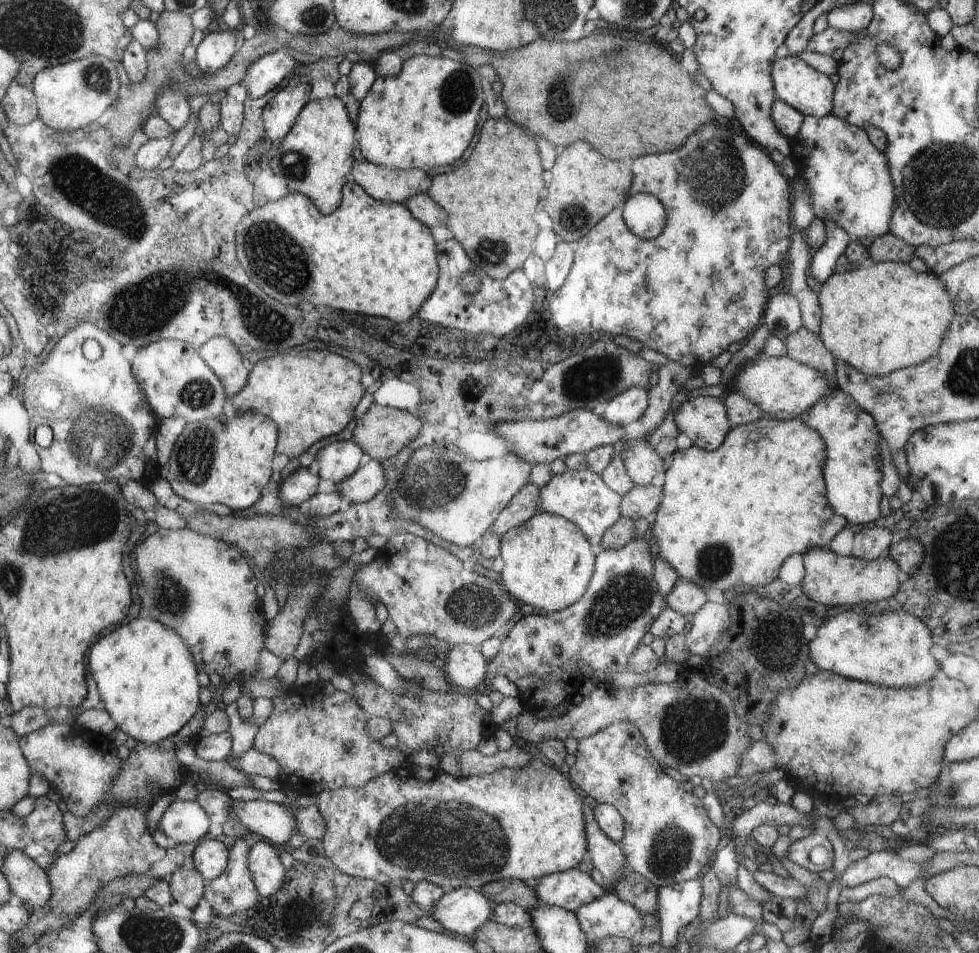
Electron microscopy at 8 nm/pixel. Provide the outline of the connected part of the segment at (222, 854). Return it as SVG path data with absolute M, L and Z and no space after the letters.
M217 839L202 840L193 851L195 869L206 879L221 876L228 868L229 850Z

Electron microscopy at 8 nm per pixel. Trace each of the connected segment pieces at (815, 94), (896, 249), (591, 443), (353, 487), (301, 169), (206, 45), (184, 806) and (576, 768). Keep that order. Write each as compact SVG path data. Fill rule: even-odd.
M788 55L773 62L771 77L776 98L789 104L804 116L823 117L831 114L835 84L830 77L808 66L800 57Z
M888 232L884 236L876 237L867 247L869 257L874 263L892 261L909 263L915 257L915 246Z
M577 408L566 411L560 416L542 420L518 420L504 422L496 428L500 436L513 444L513 453L532 464L547 463L560 456L570 456L574 453L587 453L602 445L616 446L625 435L624 427L608 422L602 415L596 415L589 408Z
M371 459L348 478L340 481L336 488L345 502L363 503L372 500L386 486L386 470L382 462Z
M336 96L309 101L298 113L290 134L279 145L278 150L270 153L270 166L273 172L288 180L290 193L308 195L324 214L333 213L341 205L342 186L346 184L346 174L352 174L354 166L354 156L352 156L354 154L354 124L348 118L344 102L338 100Z
M214 27L205 32L205 37L197 47L195 56L196 66L198 66L200 73L204 74L206 77L208 75L213 75L217 70L229 64L234 56L234 52L236 52L236 38L234 38L234 34L228 32L227 27L226 32L222 32L221 27Z
M174 801L163 812L158 829L177 843L198 842L210 830L210 818L197 801Z
M615 722L596 734L580 739L575 756L576 762L566 767L570 780L583 795L596 803L612 804L624 819L625 829L619 844L624 851L628 869L641 874L654 886L669 887L692 880L709 868L724 833L710 820L703 802L663 771L662 765L647 749L642 733L633 722Z

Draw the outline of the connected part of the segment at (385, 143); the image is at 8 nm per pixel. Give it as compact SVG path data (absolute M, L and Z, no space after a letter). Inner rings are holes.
M416 55L403 61L396 76L379 76L359 102L358 148L371 163L389 169L448 166L470 146L482 108L480 76L469 63Z

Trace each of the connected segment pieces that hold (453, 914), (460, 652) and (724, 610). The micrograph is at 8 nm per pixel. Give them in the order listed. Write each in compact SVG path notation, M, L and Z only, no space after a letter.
M458 887L444 894L430 914L452 935L474 936L475 930L492 918L493 908L480 890Z
M464 643L454 645L441 661L448 681L460 686L464 690L471 690L482 684L486 676L486 657L480 652L479 647Z
M706 601L688 623L685 643L692 655L706 654L708 649L720 638L720 635L730 626L728 602L719 604Z

